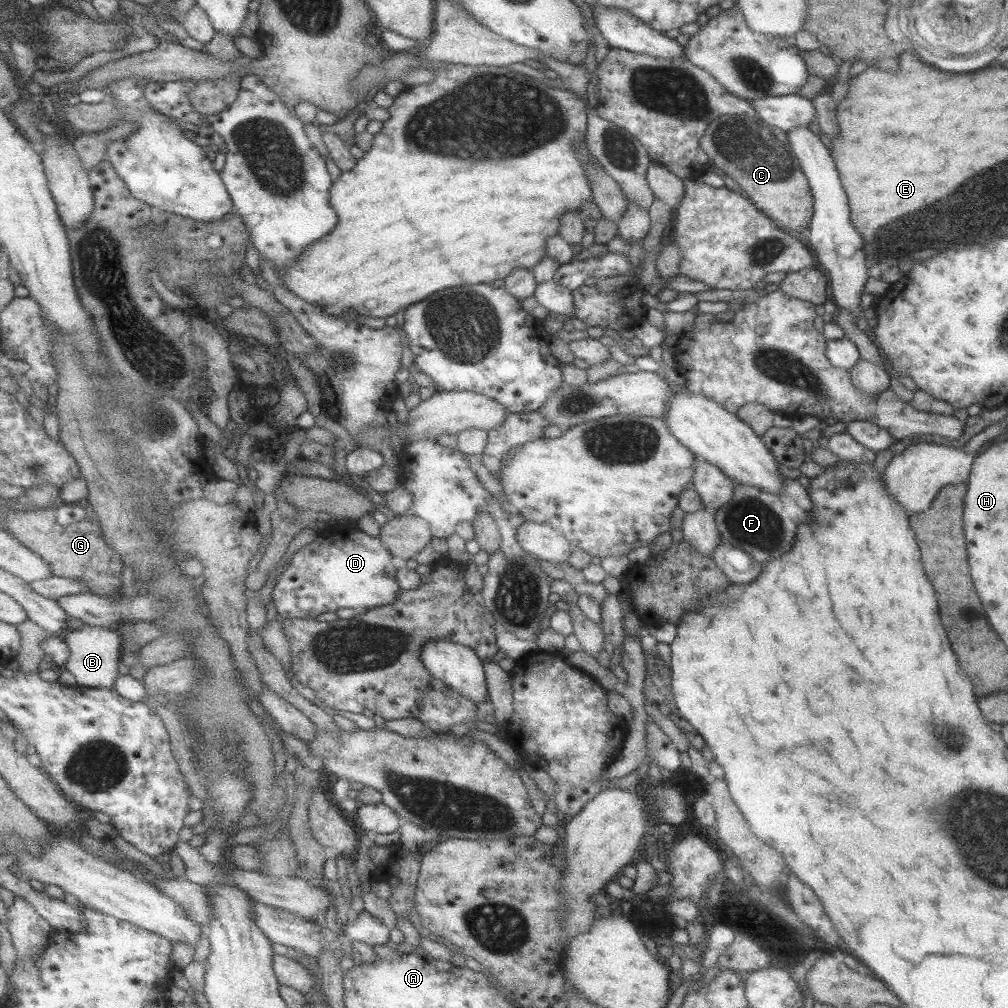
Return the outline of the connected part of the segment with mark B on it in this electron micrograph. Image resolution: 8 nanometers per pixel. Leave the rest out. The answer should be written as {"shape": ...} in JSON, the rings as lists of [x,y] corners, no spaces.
{"shape":[[[83,625],[82,628],[69,630],[63,635],[64,641],[70,646],[72,656],[63,666],[76,676],[79,685],[93,688],[115,689],[116,680],[121,676],[119,666],[122,661],[123,635],[109,630],[109,626]]]}

